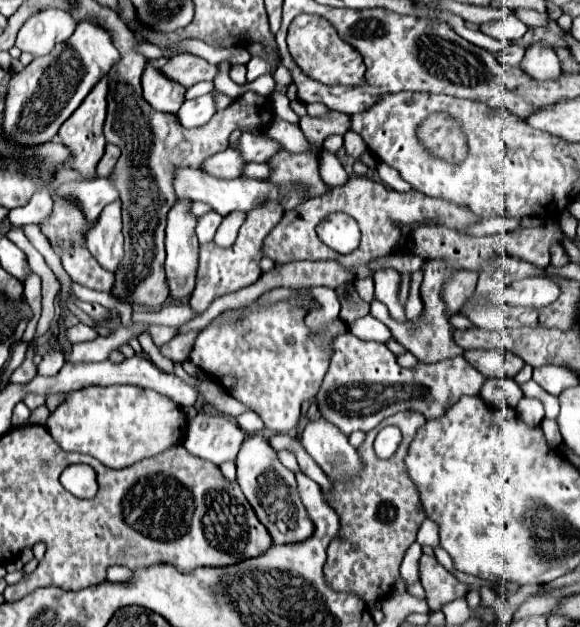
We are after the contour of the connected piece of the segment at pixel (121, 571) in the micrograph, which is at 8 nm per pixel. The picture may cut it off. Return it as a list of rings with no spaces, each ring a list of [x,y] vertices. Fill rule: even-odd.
[[[112,565],[106,571],[106,579],[108,581],[130,581],[132,579],[132,571],[126,569],[126,567],[120,567],[120,565]]]

